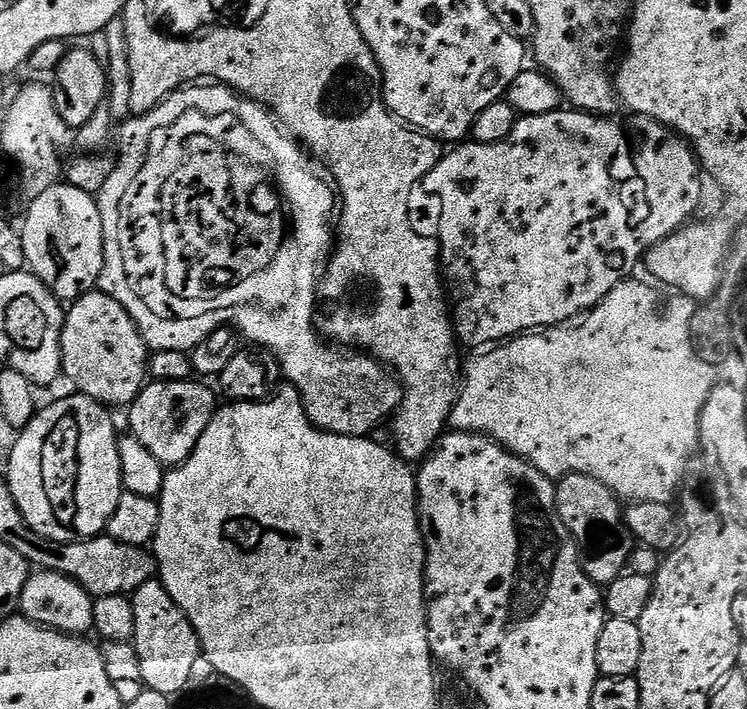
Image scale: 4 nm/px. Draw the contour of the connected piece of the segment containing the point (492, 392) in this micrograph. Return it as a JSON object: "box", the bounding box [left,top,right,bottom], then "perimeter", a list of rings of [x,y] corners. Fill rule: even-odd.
{"box":[451,278,718,504],"perimeter":[[[629,278],[614,286],[614,290],[603,296],[595,308],[583,313],[575,322],[557,324],[550,328],[513,336],[511,340],[505,340],[499,346],[489,347],[476,354],[469,364],[467,361],[462,372],[462,387],[456,397],[456,405],[452,407],[451,427],[458,432],[478,432],[487,436],[489,441],[500,444],[508,451],[531,462],[546,477],[559,478],[570,474],[586,474],[590,478],[598,478],[602,486],[606,486],[625,501],[641,500],[672,504],[681,491],[684,473],[688,471],[697,455],[696,448],[701,447],[702,406],[706,406],[706,398],[710,398],[713,388],[718,383],[718,377],[712,369],[715,367],[696,353],[696,346],[692,343],[692,315],[698,307],[697,301],[690,296],[676,294],[664,309],[660,309],[660,296],[651,288],[653,285],[643,284],[636,279]]]}

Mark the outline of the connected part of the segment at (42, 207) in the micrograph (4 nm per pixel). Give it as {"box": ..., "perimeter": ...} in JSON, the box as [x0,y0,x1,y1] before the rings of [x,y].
{"box":[21,182,105,302],"perimeter":[[[57,182],[32,200],[21,223],[27,267],[64,302],[93,291],[105,264],[104,235],[99,201],[67,182]]]}

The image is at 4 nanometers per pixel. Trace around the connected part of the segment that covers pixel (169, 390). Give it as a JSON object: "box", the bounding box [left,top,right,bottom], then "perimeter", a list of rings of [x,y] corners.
{"box":[127,379,218,464],"perimeter":[[[195,379],[148,382],[127,409],[128,420],[132,423],[131,435],[140,440],[142,446],[146,446],[146,450],[150,450],[150,454],[154,454],[160,464],[183,464],[186,458],[190,458],[194,446],[198,446],[198,438],[202,438],[206,426],[210,426],[212,415],[218,407],[218,396],[204,384],[207,383]]]}

